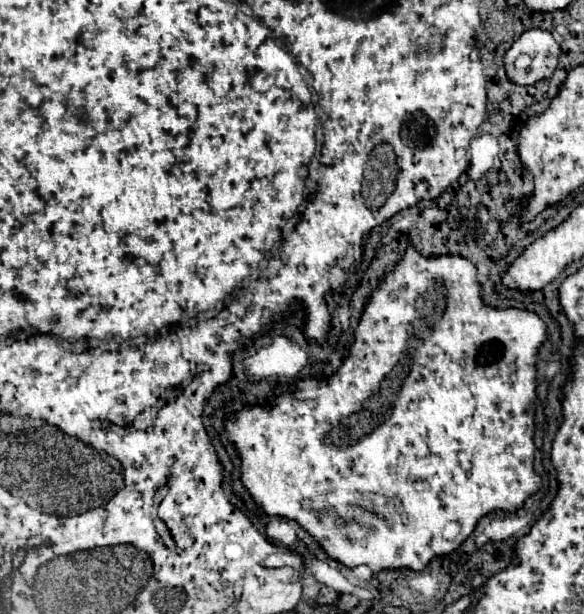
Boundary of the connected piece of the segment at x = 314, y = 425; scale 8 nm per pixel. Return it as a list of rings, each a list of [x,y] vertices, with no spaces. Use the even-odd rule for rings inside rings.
[[[413,247],[405,251],[403,261],[395,265],[381,285],[375,289],[369,299],[363,317],[359,321],[355,343],[351,345],[349,357],[343,361],[339,371],[331,381],[297,381],[293,391],[277,389],[277,401],[269,407],[245,407],[237,413],[235,419],[225,421],[229,439],[235,443],[241,455],[241,479],[257,505],[267,515],[279,515],[297,521],[305,531],[309,531],[327,551],[327,555],[347,567],[367,565],[373,573],[381,569],[413,569],[421,571],[433,557],[447,555],[455,551],[475,529],[477,521],[495,511],[515,511],[523,501],[541,487],[541,477],[533,471],[533,413],[531,413],[531,395],[535,395],[535,361],[537,349],[547,339],[545,323],[531,311],[519,309],[489,309],[481,303],[481,289],[475,281],[475,267],[463,257],[421,257]],[[321,501],[345,501],[341,507],[323,505]],[[449,519],[455,519],[461,525],[461,533],[453,541],[443,539],[443,529]]]

